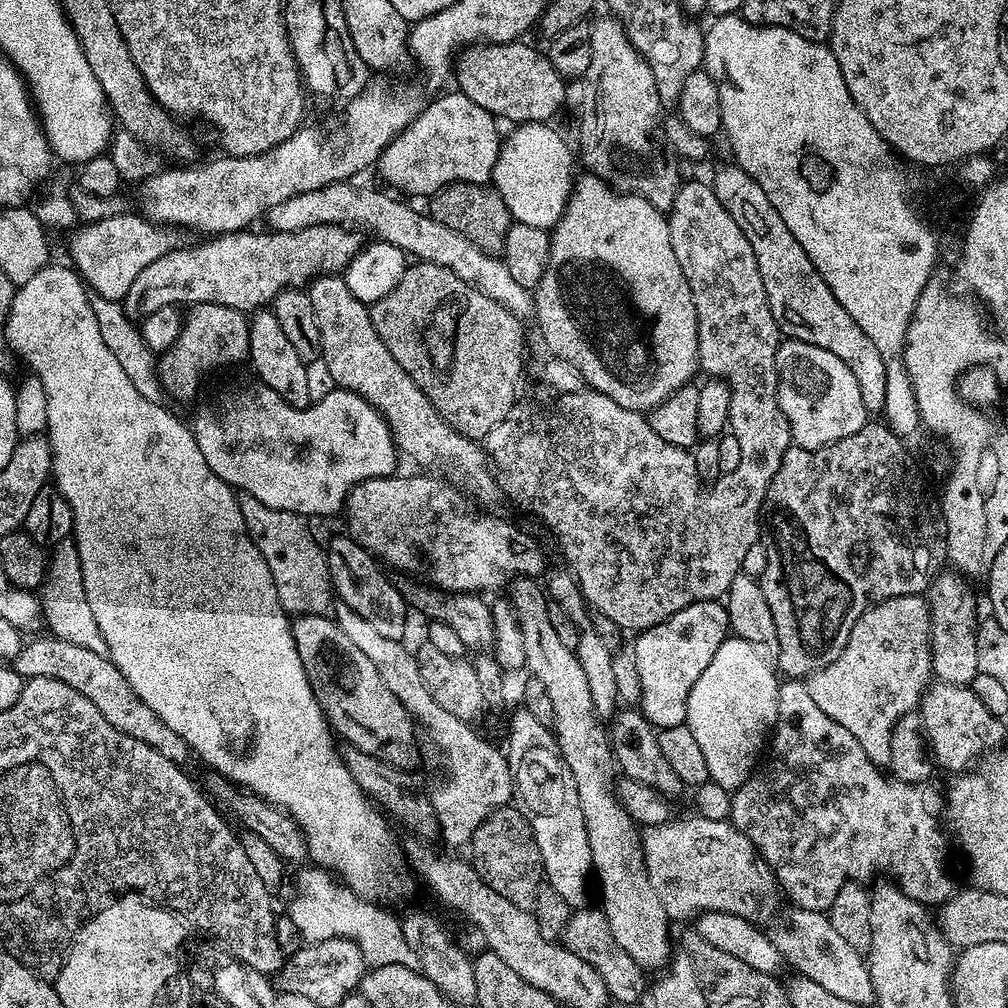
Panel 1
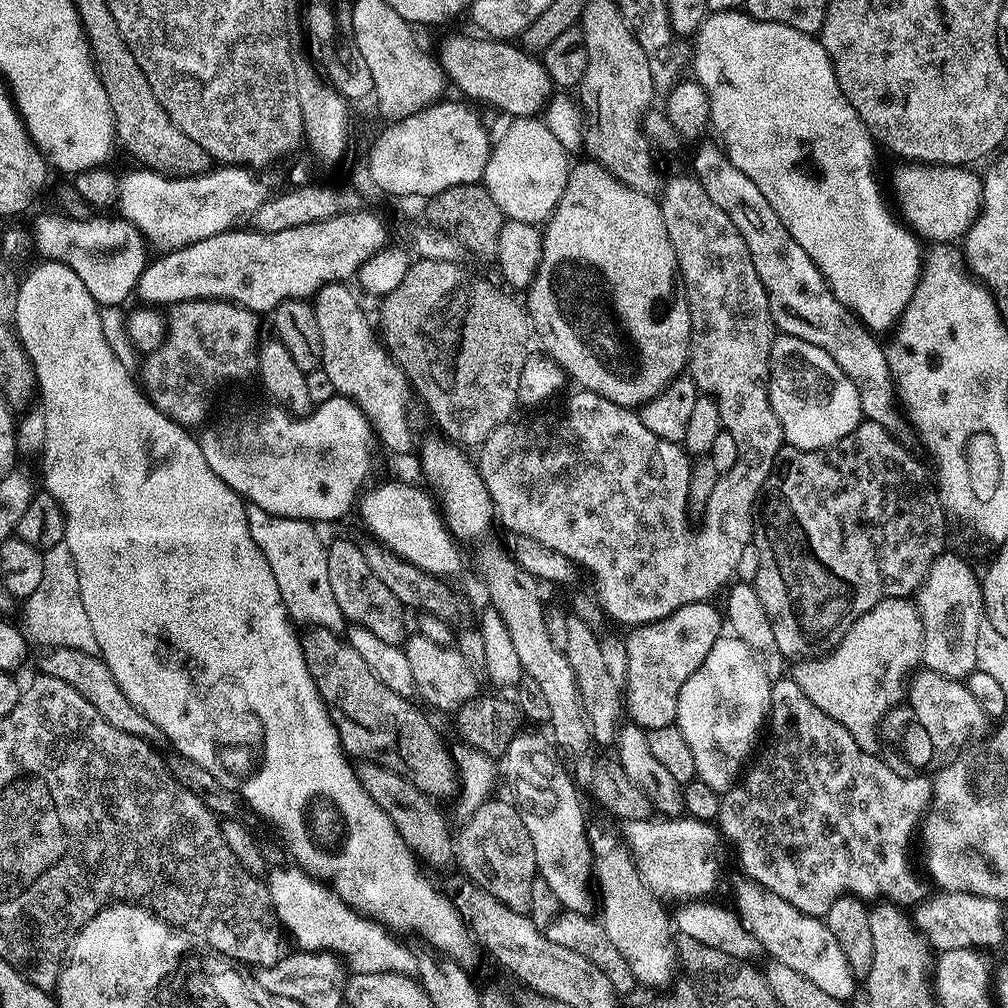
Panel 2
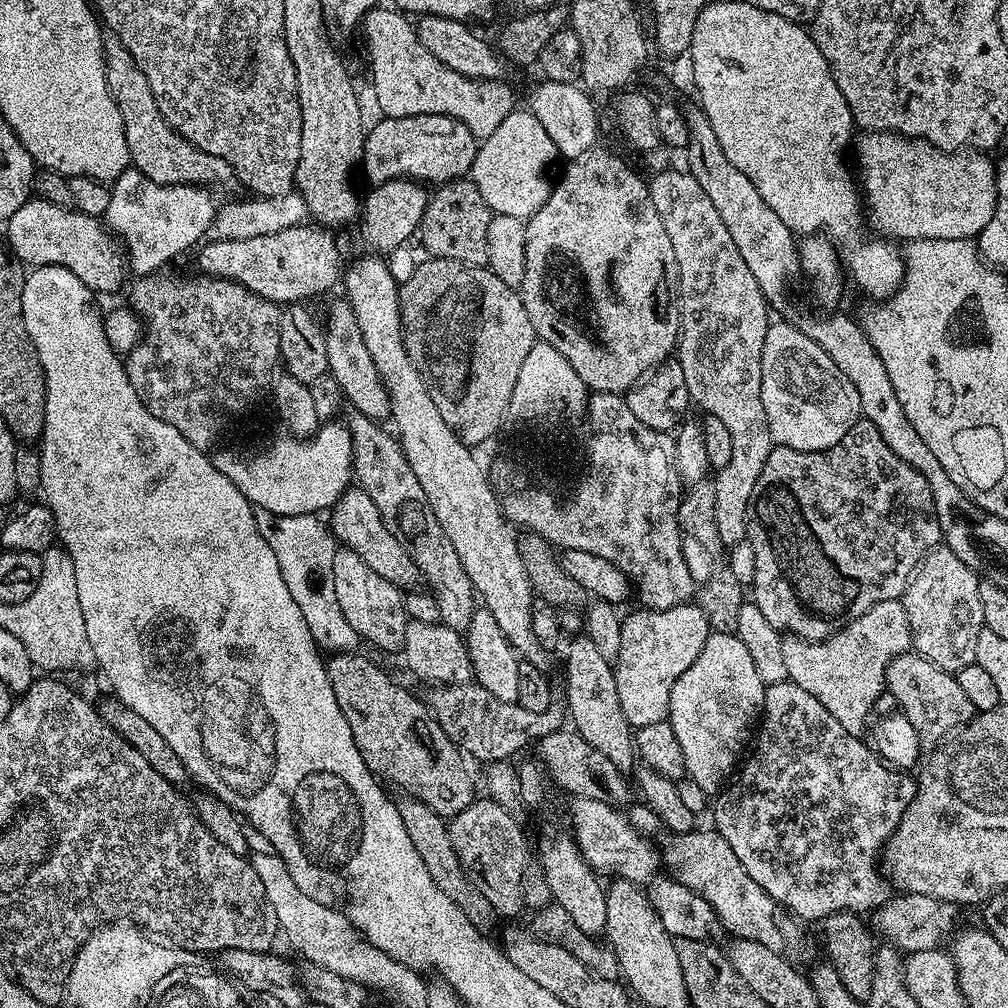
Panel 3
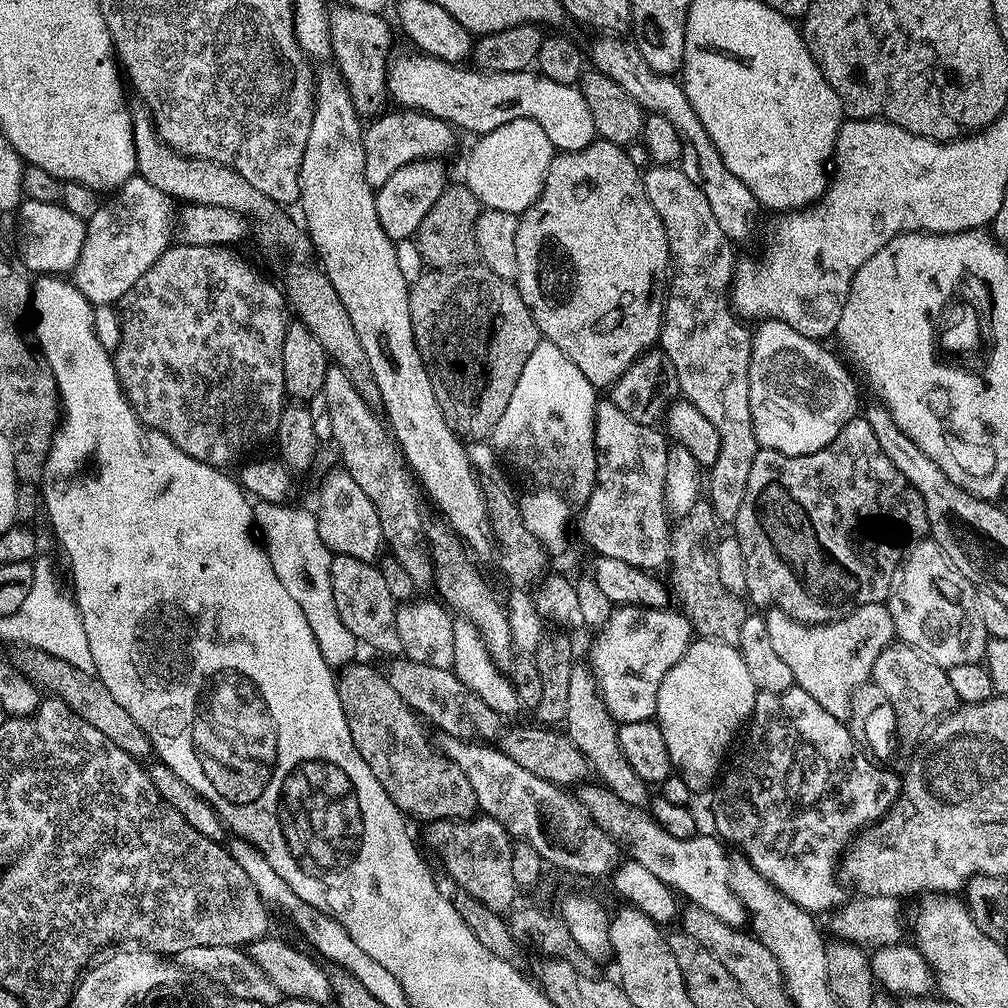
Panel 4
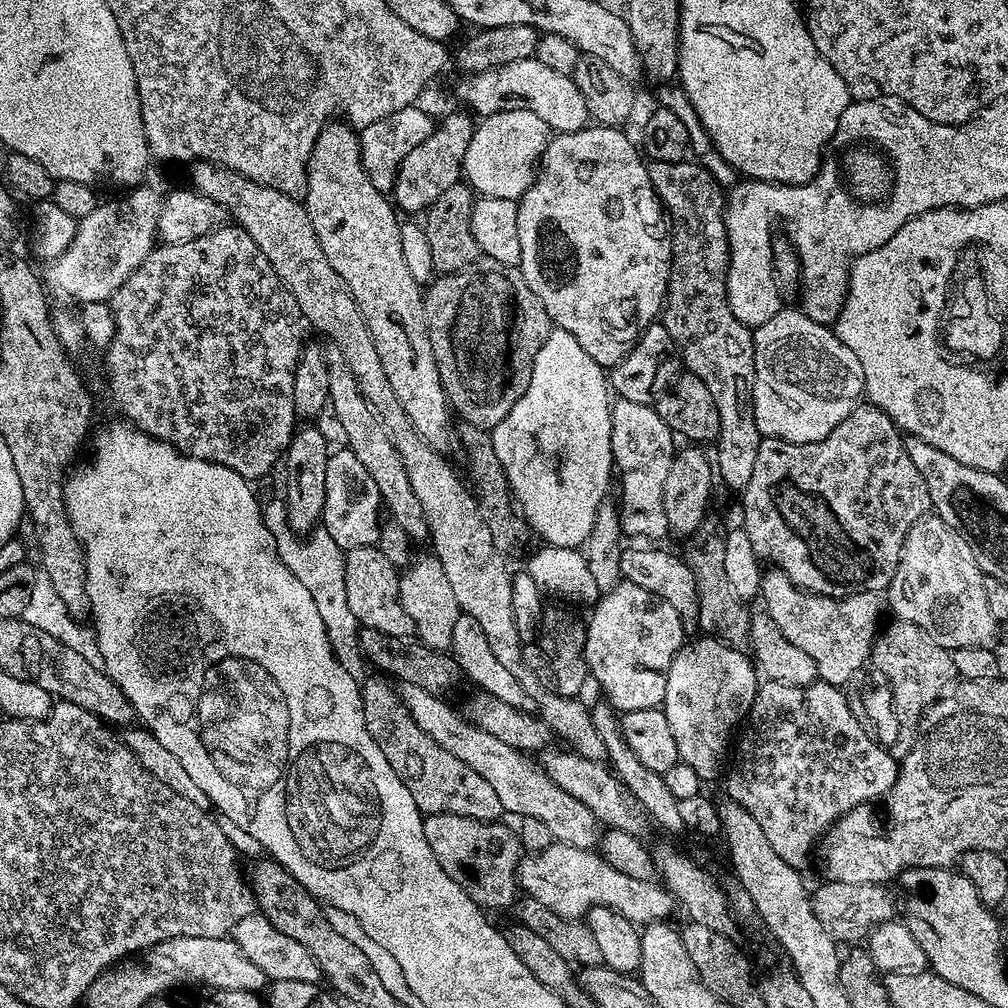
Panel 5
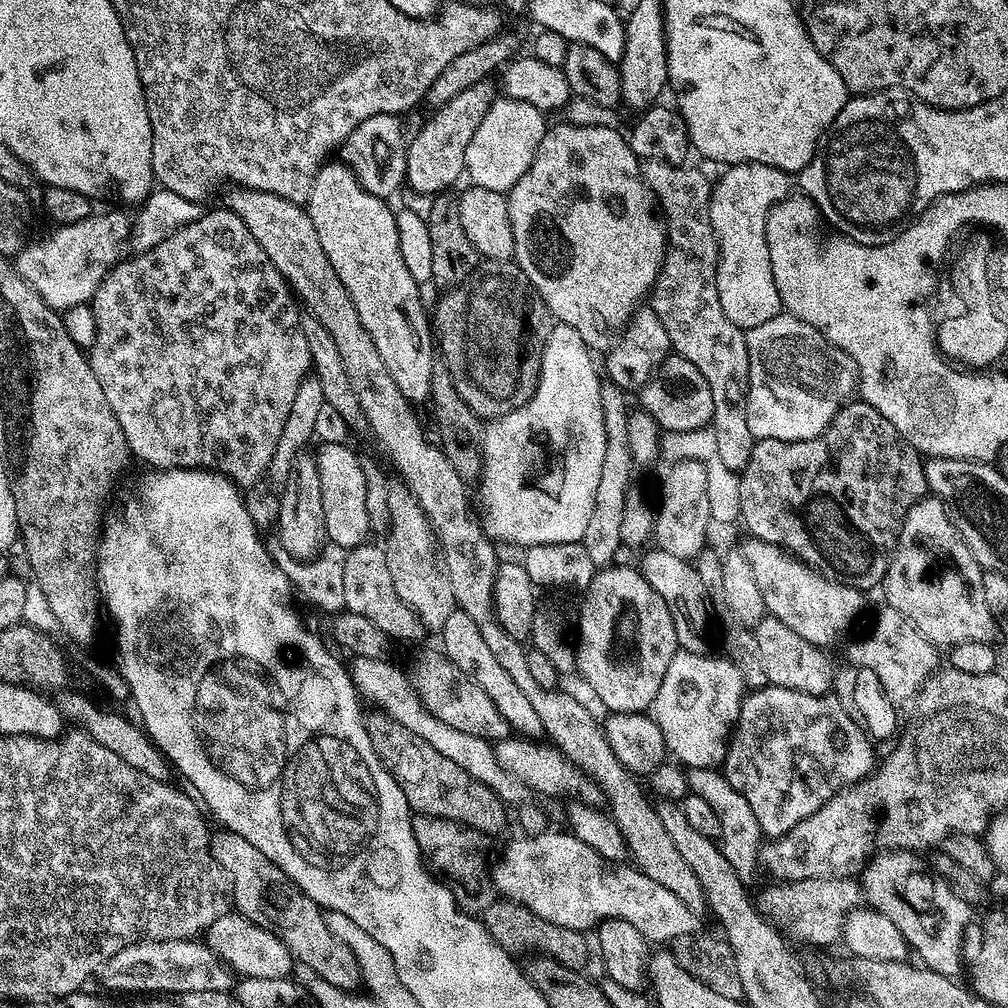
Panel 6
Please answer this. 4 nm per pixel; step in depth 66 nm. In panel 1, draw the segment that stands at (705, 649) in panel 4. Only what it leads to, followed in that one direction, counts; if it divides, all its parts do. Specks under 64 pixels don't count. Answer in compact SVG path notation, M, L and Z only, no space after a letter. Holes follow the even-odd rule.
M724 640L716 653L709 657L709 664L699 669L698 680L692 684L688 700L684 701L690 734L694 734L702 754L706 754L708 778L718 782L718 786L731 793L742 787L757 767L756 755L763 744L765 747L766 737L775 725L778 714L778 690L781 681L776 680L777 673L774 668L772 673L771 666L764 661L764 656L760 652L763 651L748 640Z

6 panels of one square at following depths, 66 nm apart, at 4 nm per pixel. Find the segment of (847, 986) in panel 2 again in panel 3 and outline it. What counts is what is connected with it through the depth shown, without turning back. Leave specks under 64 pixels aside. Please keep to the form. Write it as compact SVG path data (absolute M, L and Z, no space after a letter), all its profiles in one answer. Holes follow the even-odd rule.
M667 830L661 831L658 844L662 849L662 860L667 871L678 882L682 882L690 890L694 890L699 896L706 898L706 902L710 902L710 906L718 914L727 931L733 932L731 935L735 939L762 942L762 946L770 946L770 950L781 954L793 954L792 952L798 951L804 944L804 936L800 933L799 928L801 925L785 911L778 901L770 898L770 894L766 894L766 890L762 890L762 886L758 886L758 882L754 882L754 878L750 878L750 874L746 874L746 866L742 866L742 862L738 862L738 854L734 854L734 850L730 850L730 842L726 842L726 838L722 838L715 830L699 832L693 830L673 835Z

